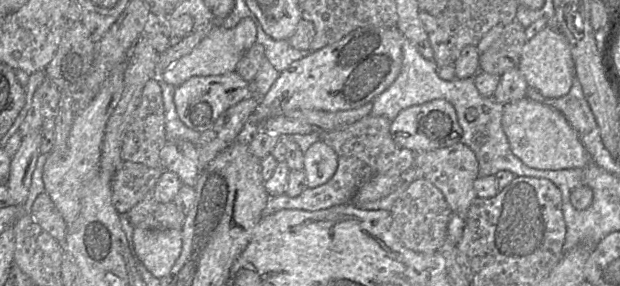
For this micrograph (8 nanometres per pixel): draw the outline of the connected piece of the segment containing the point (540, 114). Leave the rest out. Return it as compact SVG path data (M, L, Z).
M528 97L503 106L501 124L512 153L525 165L539 170L583 168L591 161L577 132L555 108Z

